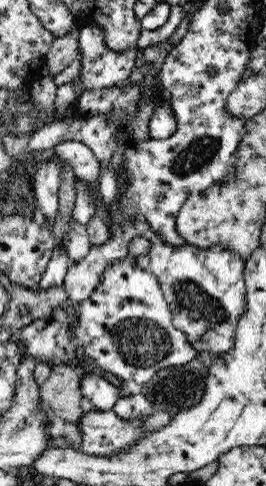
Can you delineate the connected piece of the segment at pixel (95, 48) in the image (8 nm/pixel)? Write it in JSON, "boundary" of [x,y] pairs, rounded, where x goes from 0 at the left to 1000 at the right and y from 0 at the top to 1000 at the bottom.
{"boundary":[[[308,51],[293,68],[293,115],[301,115],[301,146],[271,165],[286,195],[312,187],[353,187],[417,181],[462,167],[496,150],[511,134],[511,111],[504,99],[481,99],[466,109],[436,109],[391,95],[387,70],[368,51],[331,56]]]}

